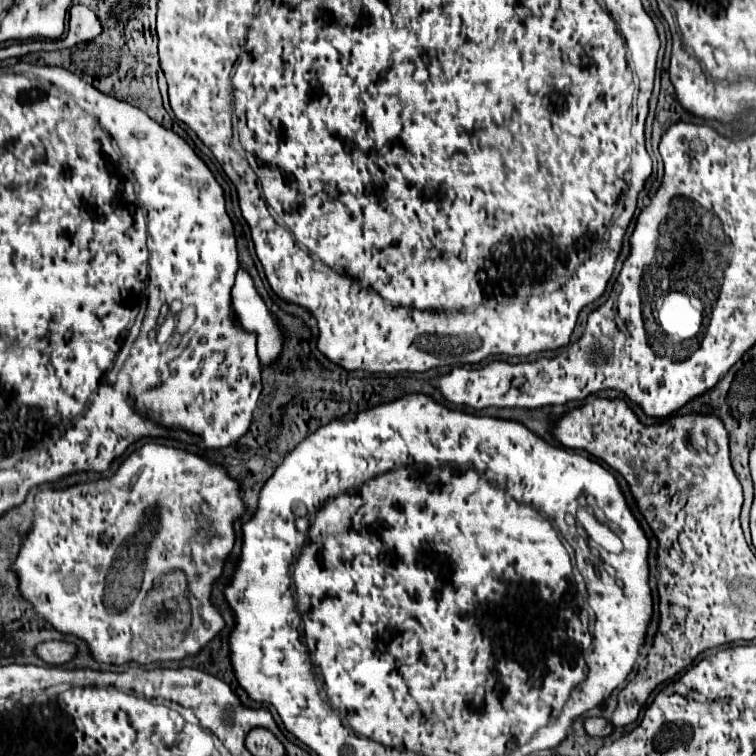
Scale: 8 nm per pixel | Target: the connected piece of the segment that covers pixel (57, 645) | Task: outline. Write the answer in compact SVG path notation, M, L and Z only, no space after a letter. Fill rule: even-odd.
M48 641L48 643L42 643L36 651L50 665L64 665L70 659L76 657L76 645L74 643L66 643L66 641Z

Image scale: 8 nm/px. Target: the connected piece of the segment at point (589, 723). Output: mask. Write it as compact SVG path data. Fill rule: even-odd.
M590 717L584 721L584 727L586 727L588 735L592 735L592 737L606 737L614 731L612 723L604 717Z

